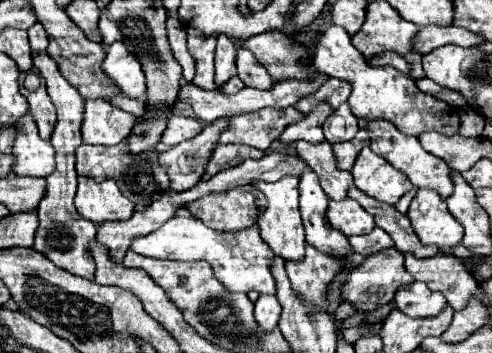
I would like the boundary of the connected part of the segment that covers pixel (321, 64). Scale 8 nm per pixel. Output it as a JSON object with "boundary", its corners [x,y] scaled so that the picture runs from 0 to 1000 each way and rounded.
{"boundary":[[[669,71],[669,82],[648,105],[636,184],[644,201],[665,218],[681,218],[713,235],[709,303],[726,337],[787,337],[795,343],[819,382],[856,382],[864,371],[888,371],[900,382],[925,382],[933,365],[933,331],[921,326],[921,303],[856,263],[843,246],[843,229],[803,190],[758,190],[742,173],[742,161],[717,133],[705,88],[689,71]]]}

